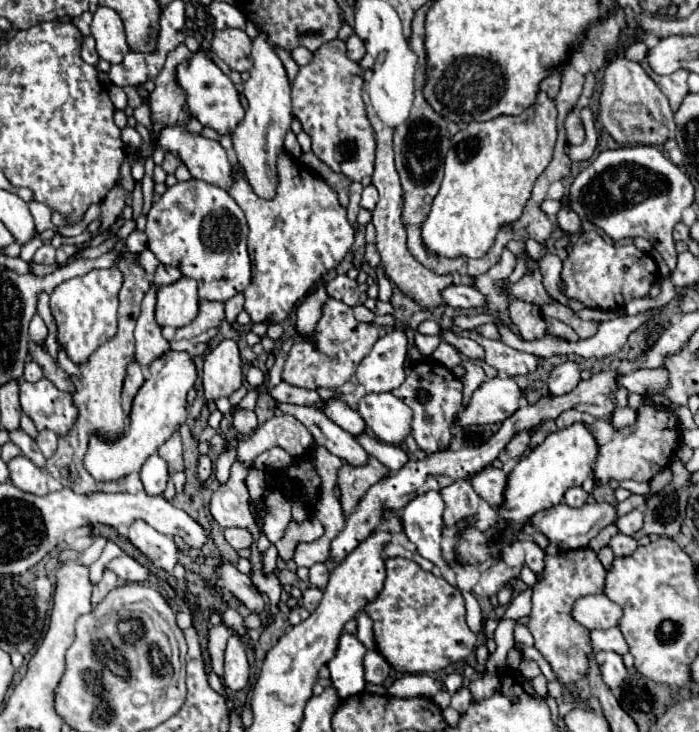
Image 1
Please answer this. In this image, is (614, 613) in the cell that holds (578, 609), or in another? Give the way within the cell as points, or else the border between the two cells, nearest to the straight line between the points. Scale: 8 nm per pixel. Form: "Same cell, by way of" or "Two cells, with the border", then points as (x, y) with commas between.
Same cell, by way of (612, 609)

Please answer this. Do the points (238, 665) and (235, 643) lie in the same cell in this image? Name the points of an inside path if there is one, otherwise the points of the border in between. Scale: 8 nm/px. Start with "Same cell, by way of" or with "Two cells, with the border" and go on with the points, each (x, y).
Same cell, by way of (238, 654)

